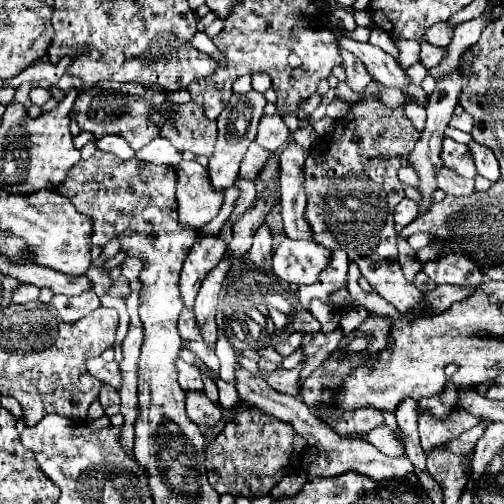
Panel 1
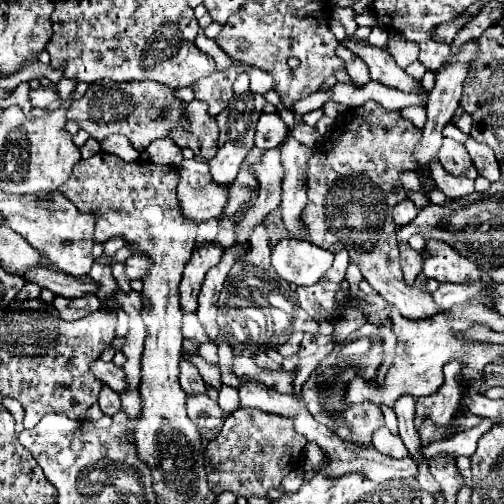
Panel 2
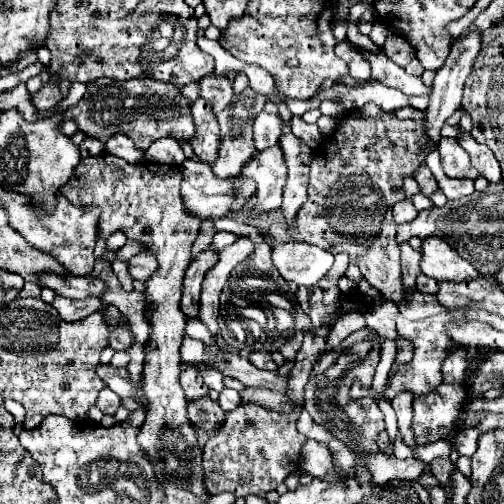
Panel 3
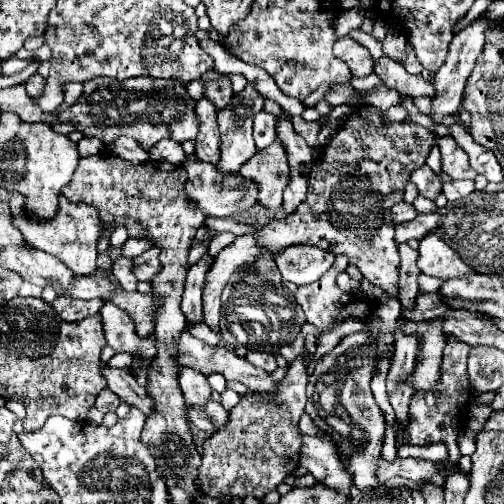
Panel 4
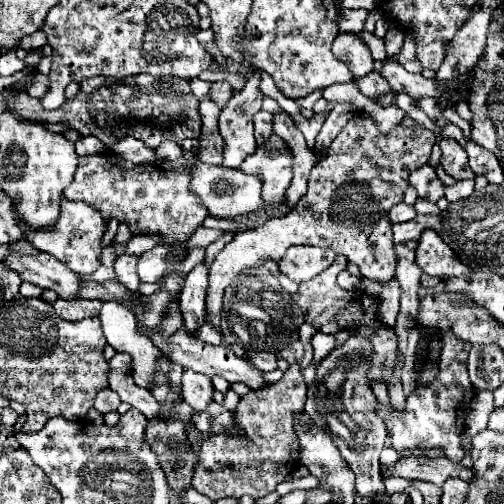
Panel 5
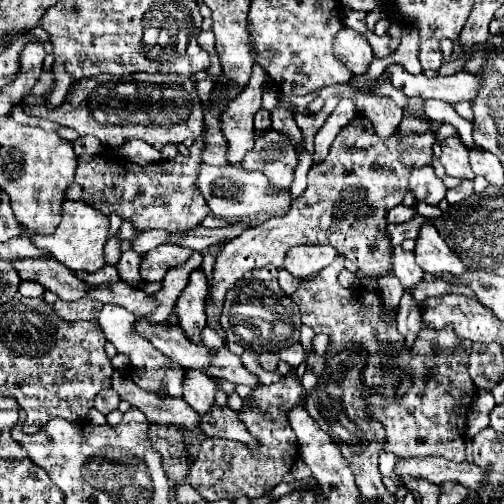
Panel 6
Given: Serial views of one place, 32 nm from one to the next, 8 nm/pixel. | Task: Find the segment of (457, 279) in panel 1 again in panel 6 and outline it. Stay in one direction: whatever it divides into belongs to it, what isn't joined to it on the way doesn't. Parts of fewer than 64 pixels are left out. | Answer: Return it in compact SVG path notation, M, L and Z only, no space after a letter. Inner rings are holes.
M424 224L424 228L420 230L420 236L416 240L416 264L424 272L434 276L460 276L468 270L462 260L448 248L444 238L436 232L432 224Z

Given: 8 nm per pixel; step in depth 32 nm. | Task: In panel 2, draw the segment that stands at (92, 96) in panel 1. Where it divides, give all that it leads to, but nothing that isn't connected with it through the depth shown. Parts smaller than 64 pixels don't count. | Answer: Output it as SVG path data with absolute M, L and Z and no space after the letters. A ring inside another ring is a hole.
M100 80L90 84L80 100L72 104L68 110L68 118L72 116L82 130L86 130L98 142L108 134L122 134L130 140L136 150L144 150L152 140L166 136L174 128L186 128L188 120L178 118L178 108L186 106L184 102L174 98L174 92L162 88L156 82L124 82L116 84L112 80Z

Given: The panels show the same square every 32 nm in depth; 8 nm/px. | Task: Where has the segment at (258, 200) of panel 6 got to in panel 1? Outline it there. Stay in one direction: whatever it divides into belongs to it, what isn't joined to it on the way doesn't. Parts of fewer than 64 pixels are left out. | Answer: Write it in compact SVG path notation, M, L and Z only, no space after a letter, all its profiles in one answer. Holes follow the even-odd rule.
M182 160L176 166L176 174L178 222L180 226L202 228L220 212L224 194L212 192L208 184L208 168L198 164L196 160Z

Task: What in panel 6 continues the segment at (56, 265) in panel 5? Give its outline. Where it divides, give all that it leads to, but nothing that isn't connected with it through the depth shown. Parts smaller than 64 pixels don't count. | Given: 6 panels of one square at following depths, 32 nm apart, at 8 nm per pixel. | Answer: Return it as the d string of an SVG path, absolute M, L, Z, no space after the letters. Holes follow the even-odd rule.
M49 255L37 259L14 259L14 268L20 272L22 280L38 282L68 302L84 298L90 288L86 282L76 278L70 268L64 268L64 264Z

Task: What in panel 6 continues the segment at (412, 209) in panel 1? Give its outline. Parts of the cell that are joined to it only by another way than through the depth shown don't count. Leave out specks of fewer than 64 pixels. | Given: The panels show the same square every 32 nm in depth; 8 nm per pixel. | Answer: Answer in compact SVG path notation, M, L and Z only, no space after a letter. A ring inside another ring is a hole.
M400 204L400 206L392 208L386 218L388 218L388 224L400 224L400 222L408 222L410 218L414 218L414 214L416 214L416 212L414 212L410 206Z

